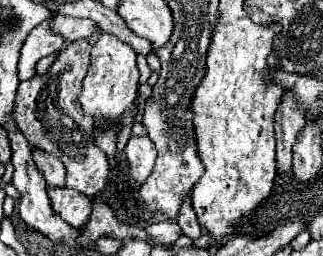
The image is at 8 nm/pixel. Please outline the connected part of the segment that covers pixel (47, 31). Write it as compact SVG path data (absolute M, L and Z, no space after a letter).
M44 20L40 26L36 26L24 46L22 46L22 54L20 54L20 62L18 62L18 76L20 80L30 80L34 76L34 66L40 58L60 52L64 46L66 38L62 34L54 34L52 30L52 20Z

